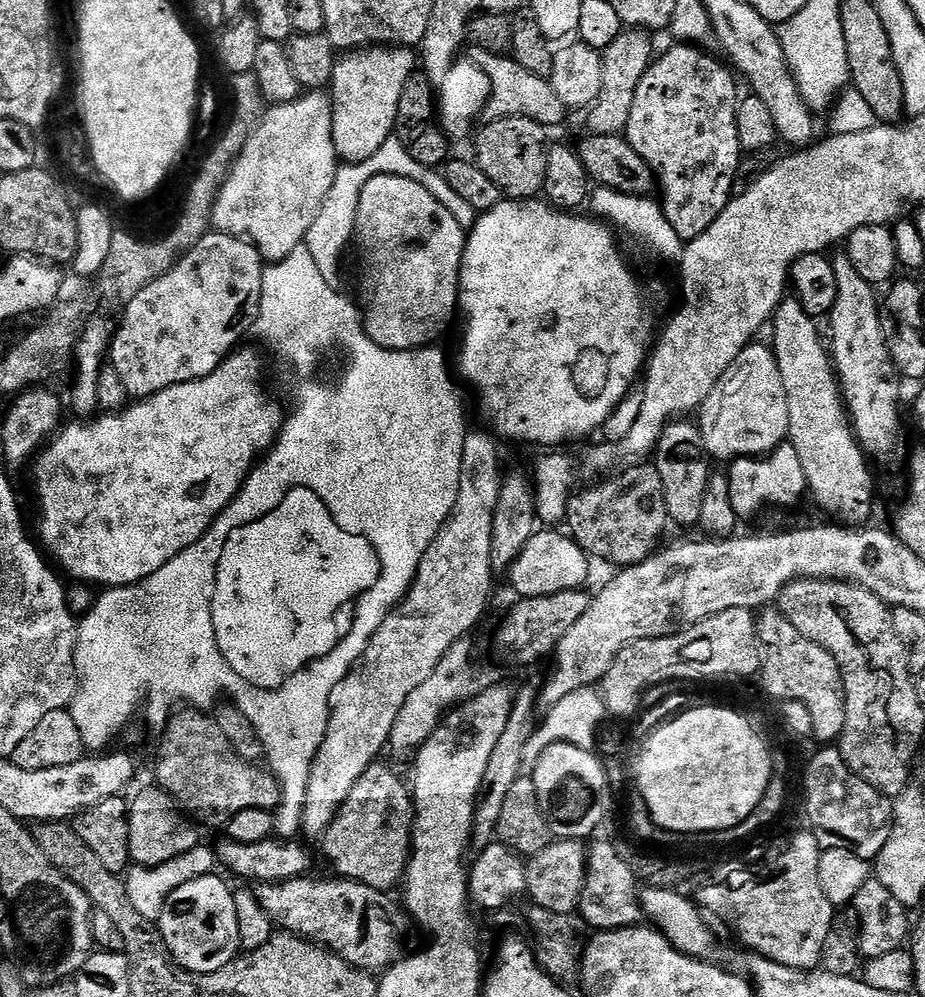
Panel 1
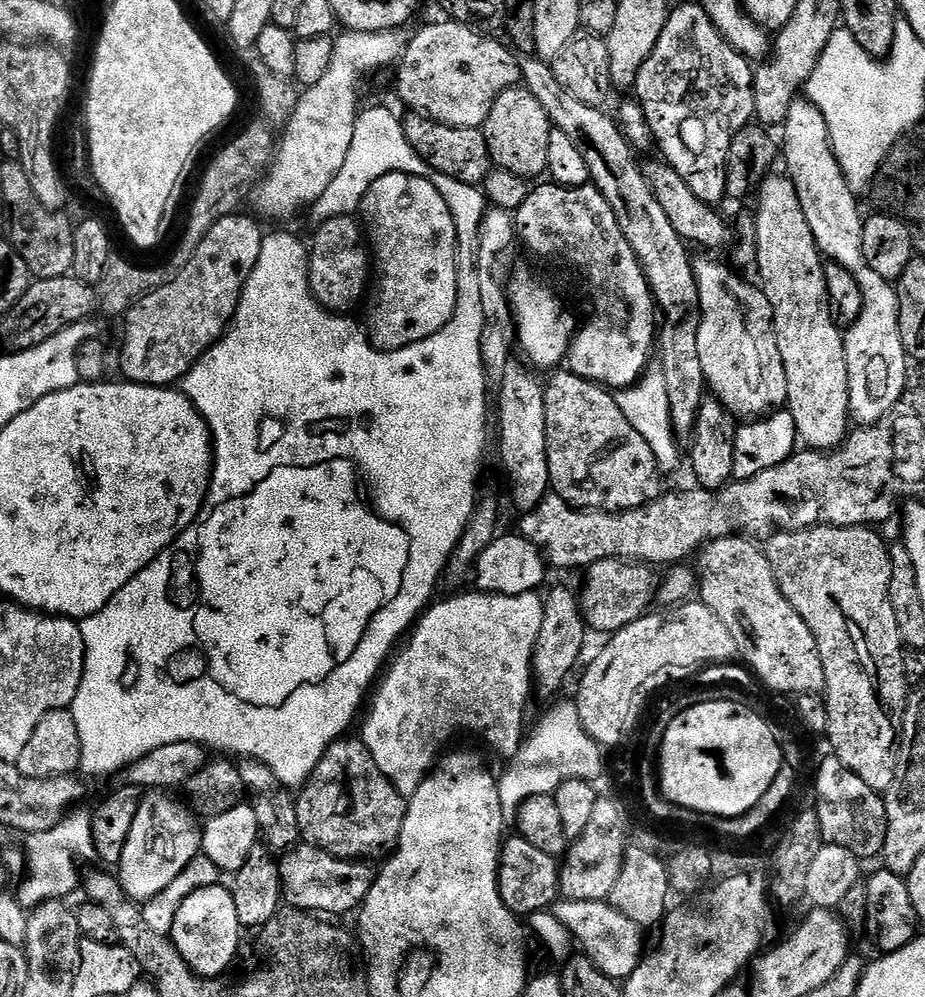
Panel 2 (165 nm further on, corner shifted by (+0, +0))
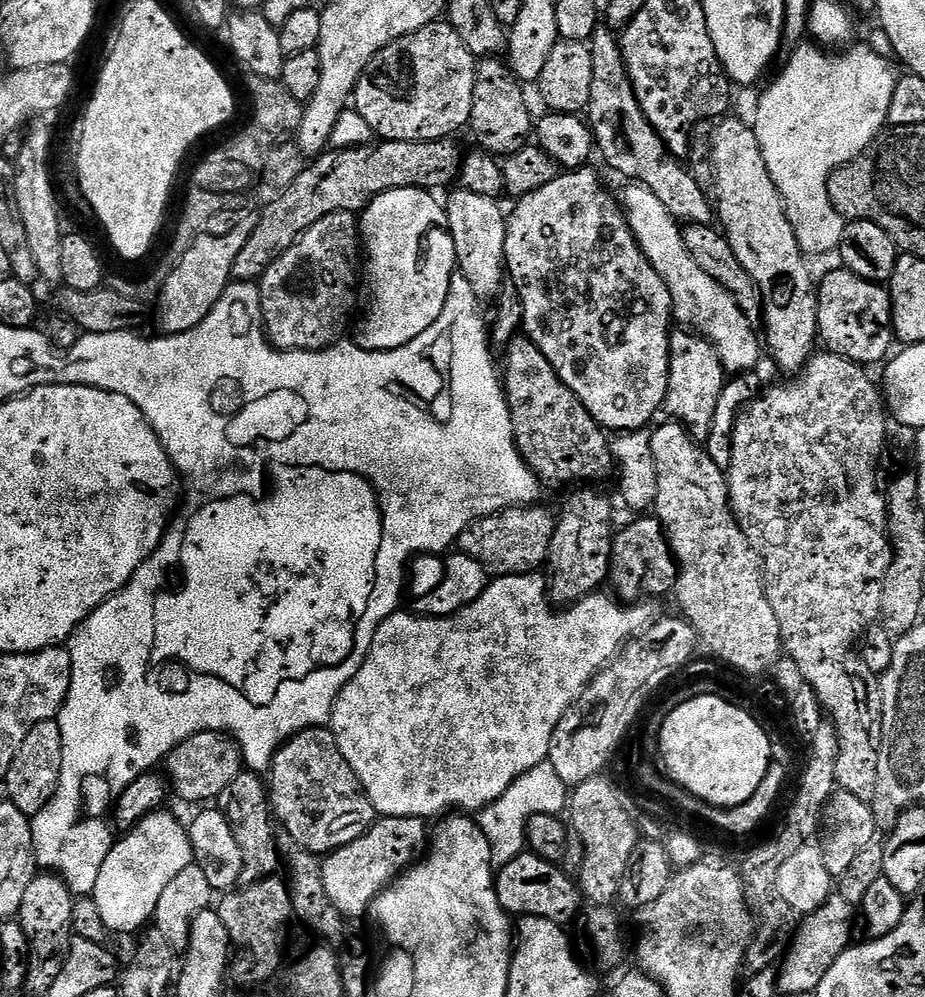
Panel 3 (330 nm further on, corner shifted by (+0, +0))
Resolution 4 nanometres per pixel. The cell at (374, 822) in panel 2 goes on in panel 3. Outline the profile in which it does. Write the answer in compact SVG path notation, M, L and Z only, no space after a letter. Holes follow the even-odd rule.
M321 726L302 730L276 753L271 765L276 786L275 790L273 784L274 802L279 815L292 823L305 840L303 843L316 854L333 853L354 842L378 819L377 805L366 791L357 765L348 761L349 753L341 737L330 729Z

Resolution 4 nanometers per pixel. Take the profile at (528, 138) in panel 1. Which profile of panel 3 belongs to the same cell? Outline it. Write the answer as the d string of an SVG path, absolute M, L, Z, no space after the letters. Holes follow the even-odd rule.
M492 56L485 59L478 68L476 82L476 104L472 107L471 127L477 128L482 135L488 136L493 153L516 152L531 136L534 136L534 116L528 109L528 100L524 97L521 77L502 58Z

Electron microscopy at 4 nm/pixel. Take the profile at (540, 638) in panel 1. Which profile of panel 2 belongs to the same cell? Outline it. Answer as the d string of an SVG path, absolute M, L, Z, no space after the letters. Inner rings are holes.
M617 560L614 564L594 562L586 570L584 589L579 589L580 609L584 615L585 625L596 632L611 634L630 626L640 616L649 611L654 604L654 593L658 588L658 576L649 565L639 562ZM632 588L632 596L628 596Z

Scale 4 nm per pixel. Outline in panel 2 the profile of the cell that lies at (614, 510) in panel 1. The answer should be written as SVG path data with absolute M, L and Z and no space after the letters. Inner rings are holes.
M556 370L551 373L552 376L546 380L544 390L544 406L546 418L546 462L548 463L548 482L551 491L555 495L560 496L569 506L574 508L583 508L593 512L625 512L626 510L634 510L641 508L644 504L651 504L657 496L661 495L660 479L662 479L661 471L656 467L655 456L647 445L646 440L630 426L630 422L626 420L622 410L618 408L616 397L609 389L601 388L599 384L592 384L589 380L584 380L580 376L576 376L570 370Z

